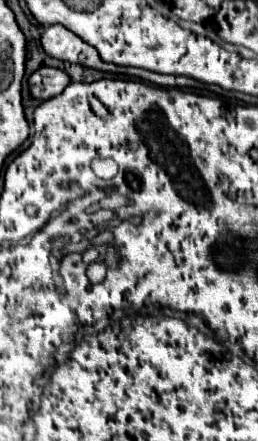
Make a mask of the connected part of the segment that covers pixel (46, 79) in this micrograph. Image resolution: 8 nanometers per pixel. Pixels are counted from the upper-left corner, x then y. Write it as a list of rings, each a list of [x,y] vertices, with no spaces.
[[[40,67],[28,77],[28,91],[34,99],[52,99],[54,95],[60,95],[66,85],[70,85],[70,79],[64,71],[52,69],[52,67]]]

